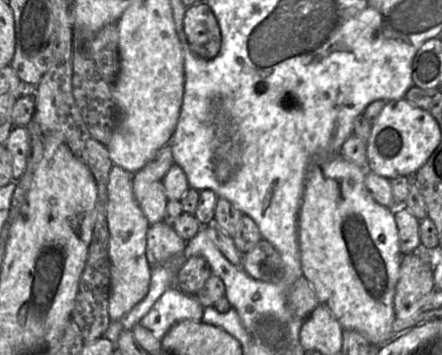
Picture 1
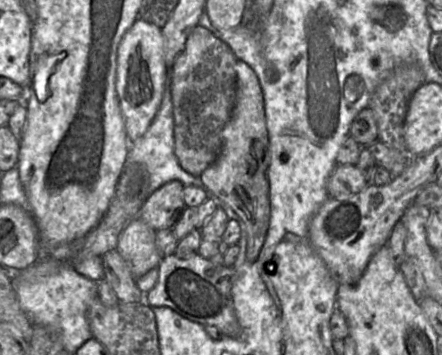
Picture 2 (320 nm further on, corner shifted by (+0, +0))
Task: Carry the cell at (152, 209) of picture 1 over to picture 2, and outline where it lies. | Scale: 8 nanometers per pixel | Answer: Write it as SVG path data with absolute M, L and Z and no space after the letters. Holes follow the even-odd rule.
M136 217L118 237L115 249L126 262L135 280L159 266L162 258L156 247L155 236L156 231Z

